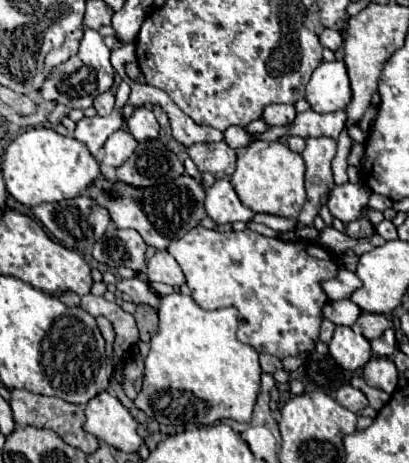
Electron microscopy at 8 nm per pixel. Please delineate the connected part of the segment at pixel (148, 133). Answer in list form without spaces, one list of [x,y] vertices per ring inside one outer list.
[[[137,108],[133,116],[127,120],[127,128],[135,140],[155,140],[159,136],[159,122],[155,114],[147,108]]]

